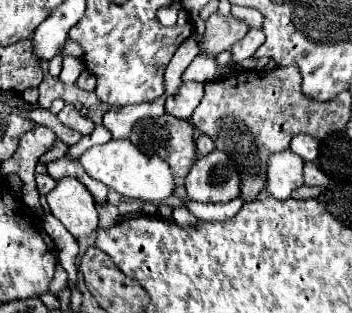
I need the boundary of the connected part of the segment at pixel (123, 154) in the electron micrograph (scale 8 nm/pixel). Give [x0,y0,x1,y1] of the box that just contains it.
[78,140,176,202]

